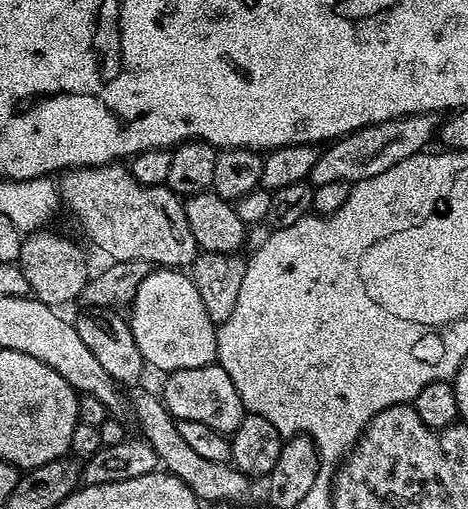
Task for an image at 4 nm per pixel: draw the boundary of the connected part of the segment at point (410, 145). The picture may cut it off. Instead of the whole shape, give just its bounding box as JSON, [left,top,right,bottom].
[308,114,439,186]

